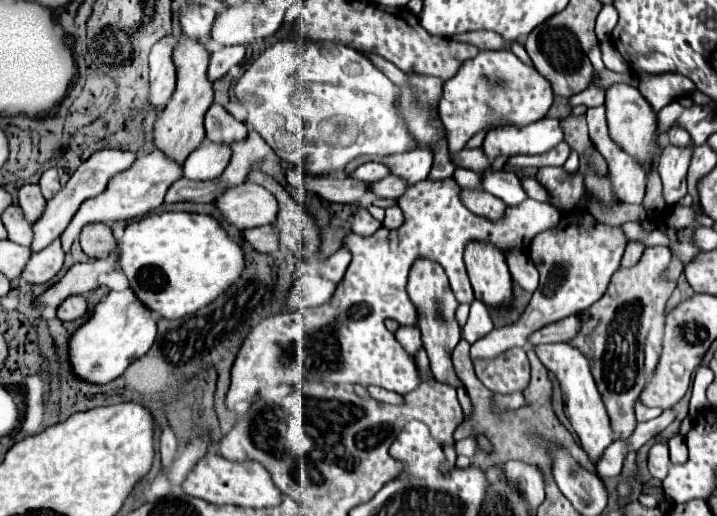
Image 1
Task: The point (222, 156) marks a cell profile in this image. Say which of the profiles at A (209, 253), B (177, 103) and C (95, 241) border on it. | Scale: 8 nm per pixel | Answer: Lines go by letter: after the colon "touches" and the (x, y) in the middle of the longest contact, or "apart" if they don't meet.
A: apart
B: touches (193, 152)
C: apart

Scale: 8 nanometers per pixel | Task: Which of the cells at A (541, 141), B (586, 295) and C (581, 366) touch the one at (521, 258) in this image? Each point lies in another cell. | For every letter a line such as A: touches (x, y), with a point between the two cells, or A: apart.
A: apart
B: touches (535, 267)
C: apart

